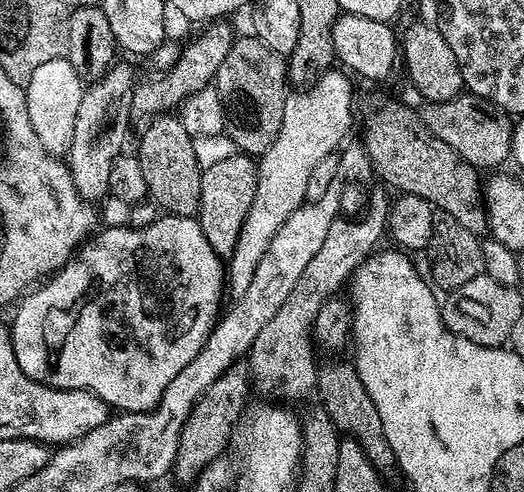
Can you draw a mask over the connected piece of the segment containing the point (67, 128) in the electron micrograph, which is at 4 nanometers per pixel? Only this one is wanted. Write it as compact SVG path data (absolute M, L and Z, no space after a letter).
M67 57L49 60L47 64L34 68L34 72L26 79L24 95L30 124L34 124L34 132L48 154L67 155L70 140L74 140L74 119L78 117L78 104L82 104L85 89L85 79L80 77Z

